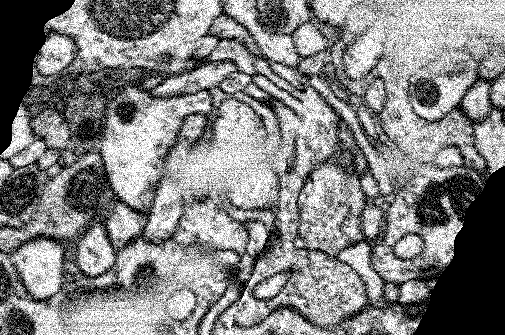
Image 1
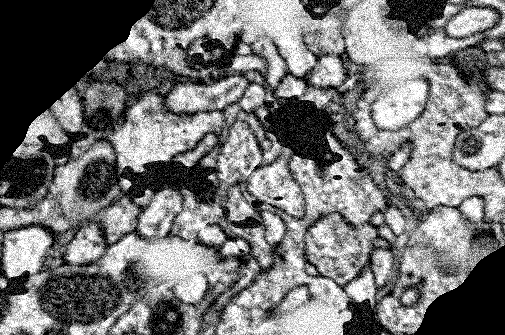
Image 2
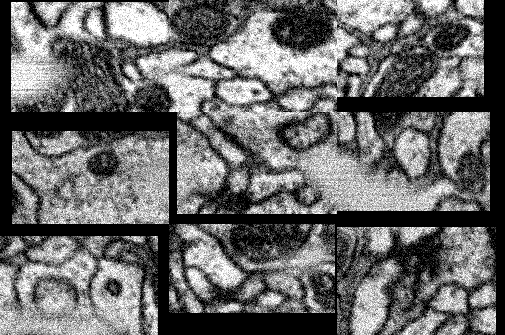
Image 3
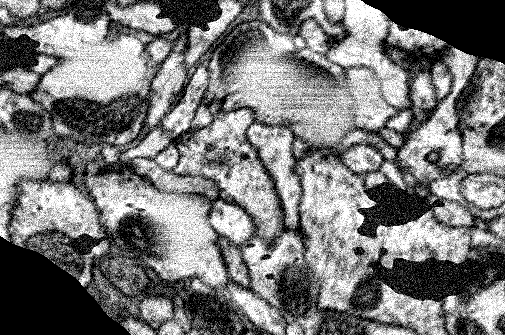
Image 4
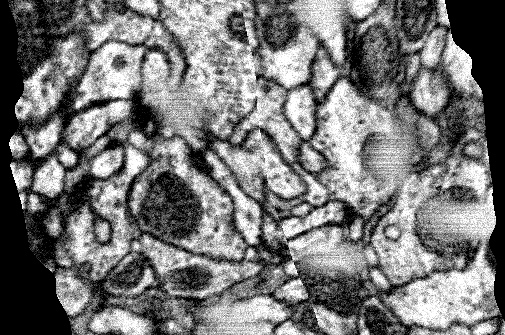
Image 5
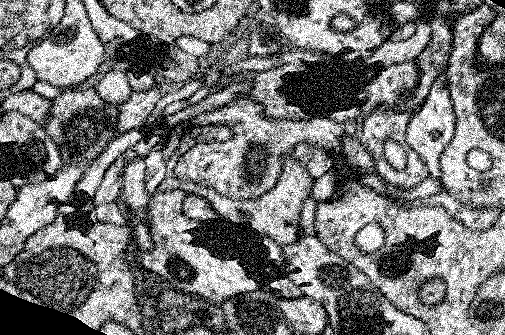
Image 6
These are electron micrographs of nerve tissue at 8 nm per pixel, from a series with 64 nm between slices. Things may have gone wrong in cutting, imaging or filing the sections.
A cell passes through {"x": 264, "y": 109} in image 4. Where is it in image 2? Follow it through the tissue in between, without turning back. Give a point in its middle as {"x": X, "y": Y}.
{"x": 339, "y": 250}

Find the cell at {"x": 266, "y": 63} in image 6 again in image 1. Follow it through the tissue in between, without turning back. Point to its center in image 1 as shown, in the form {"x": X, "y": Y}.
{"x": 369, "y": 184}

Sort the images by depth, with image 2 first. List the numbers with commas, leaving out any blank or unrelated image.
2, 1, 6, 5, 3, 4

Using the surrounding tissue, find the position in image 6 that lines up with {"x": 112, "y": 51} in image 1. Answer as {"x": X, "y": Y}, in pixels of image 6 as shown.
{"x": 116, "y": 288}

